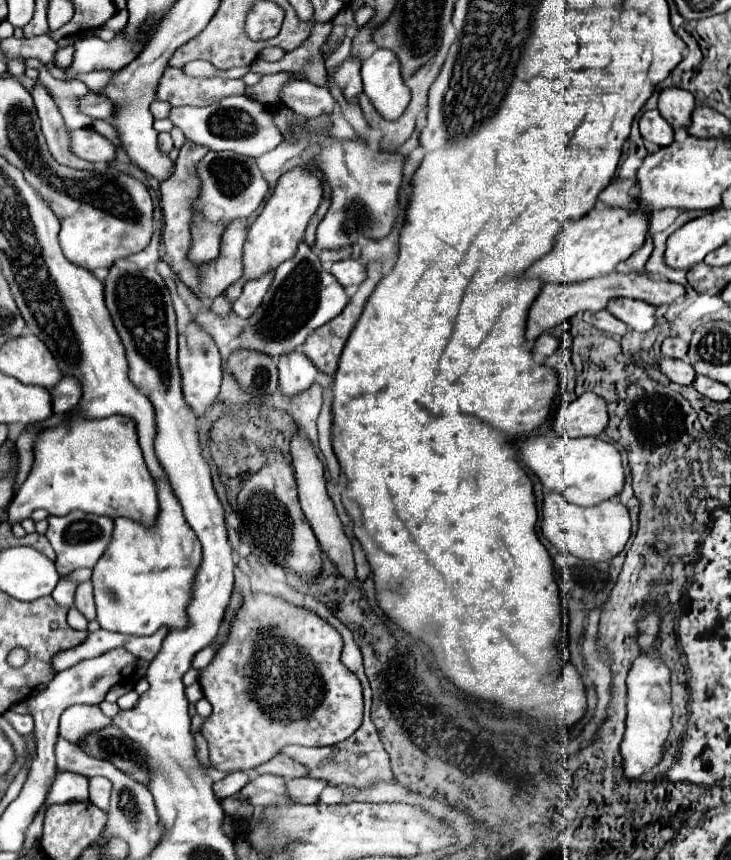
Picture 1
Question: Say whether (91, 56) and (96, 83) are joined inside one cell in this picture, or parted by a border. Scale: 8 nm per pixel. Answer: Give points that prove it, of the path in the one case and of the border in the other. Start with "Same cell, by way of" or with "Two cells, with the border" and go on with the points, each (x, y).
Two cells, with the border (76, 79), (77, 76), (80, 74), (85, 74), (96, 70), (108, 69), (117, 71)

